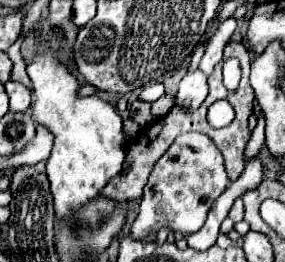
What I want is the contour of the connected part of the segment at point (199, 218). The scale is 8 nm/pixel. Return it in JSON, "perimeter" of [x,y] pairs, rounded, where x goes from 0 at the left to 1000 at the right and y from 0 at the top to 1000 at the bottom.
{"perimeter":[[[702,504],[632,511],[582,588],[547,618],[519,679],[505,748],[491,763],[491,809],[456,878],[463,908],[505,916],[526,893],[547,893],[582,863],[575,832],[589,832],[596,885],[639,885],[646,901],[688,885],[723,847],[737,786],[793,725],[800,695],[807,679],[758,550]]]}

